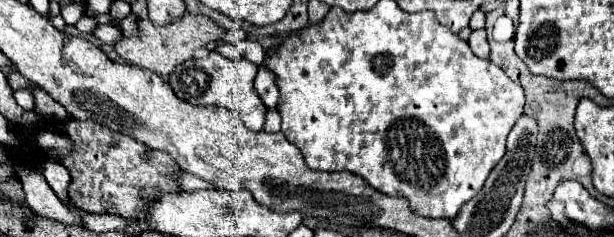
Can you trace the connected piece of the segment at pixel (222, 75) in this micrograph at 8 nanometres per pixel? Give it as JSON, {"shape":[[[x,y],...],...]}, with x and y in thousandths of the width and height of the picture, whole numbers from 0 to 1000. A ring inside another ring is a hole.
{"shape":[[[340,219],[334,245],[305,253],[282,287],[275,312],[275,354],[288,414],[318,439],[318,447],[363,447],[386,481],[406,549],[428,549],[432,523],[432,447],[419,388],[412,380],[412,338],[419,321],[419,278],[406,253],[373,253],[357,219]]]}

